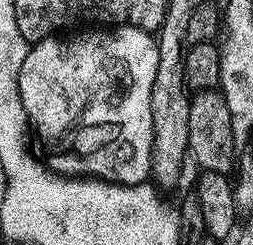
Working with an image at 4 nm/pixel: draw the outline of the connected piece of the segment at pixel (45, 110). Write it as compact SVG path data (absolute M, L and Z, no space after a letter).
M117 26L114 27L115 42L111 42L112 31L107 28L87 28L84 34L75 34L72 38L63 38L67 36L52 36L34 43L28 49L25 56L25 64L21 64L21 72L19 73L19 95L21 96L21 104L25 108L25 116L27 117L27 125L39 137L39 146L43 149L42 157L45 159L46 165L50 167L55 174L59 176L82 176L83 178L94 178L101 182L111 182L117 186L142 186L151 178L151 153L153 152L153 112L151 111L151 89L153 88L153 76L157 76L157 56L159 55L158 41L148 31L138 30L132 26Z

